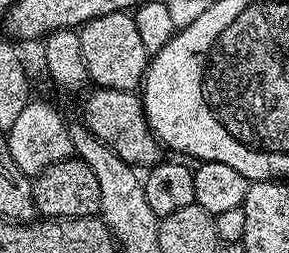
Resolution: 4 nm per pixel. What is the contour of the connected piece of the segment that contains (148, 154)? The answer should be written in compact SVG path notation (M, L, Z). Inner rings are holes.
M95 88L83 102L83 125L101 140L121 160L136 168L150 168L160 161L161 143L147 127L147 117L143 111L143 99L136 91L118 90L117 88Z

